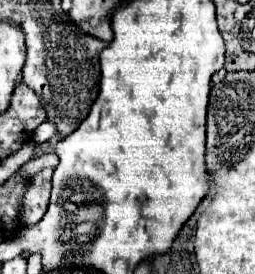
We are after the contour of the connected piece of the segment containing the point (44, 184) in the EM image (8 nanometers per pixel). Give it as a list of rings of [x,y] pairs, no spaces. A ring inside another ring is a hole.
[[[41,170],[27,184],[27,192],[23,194],[23,224],[37,224],[43,218],[49,204],[51,176],[53,170]]]

